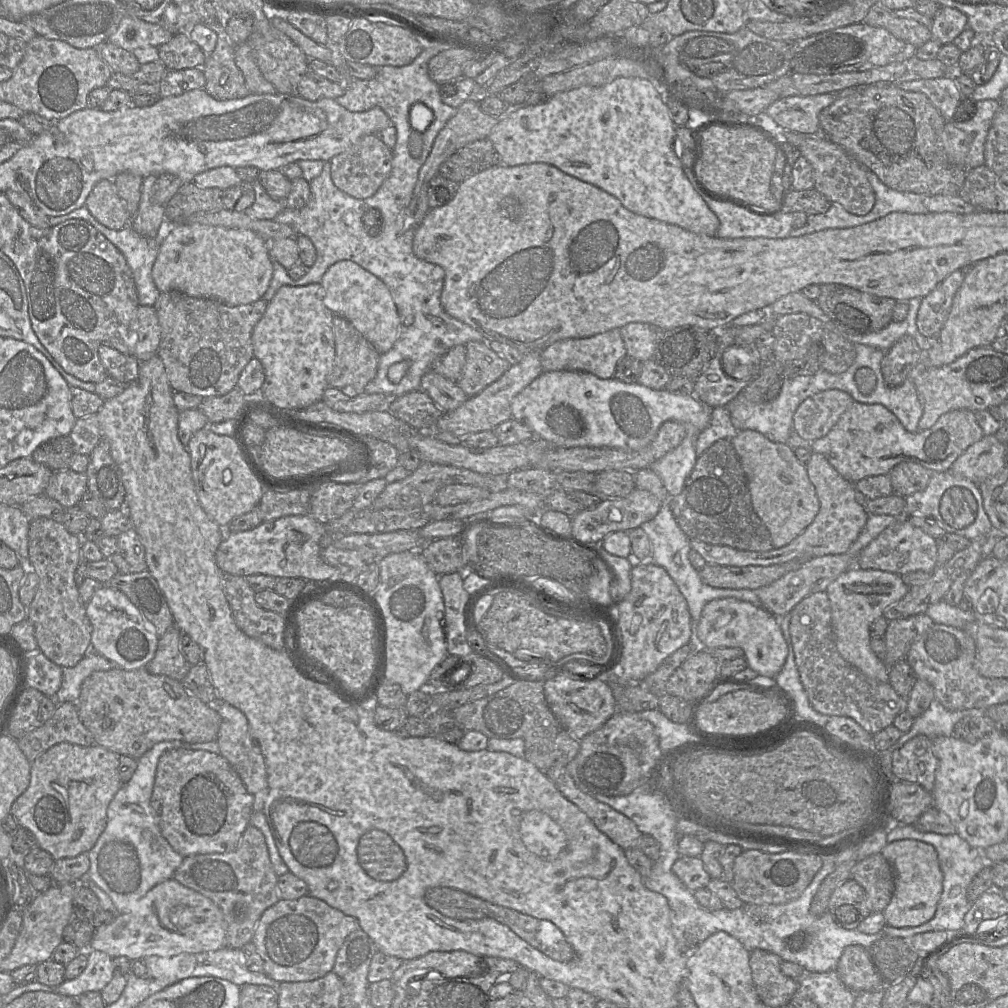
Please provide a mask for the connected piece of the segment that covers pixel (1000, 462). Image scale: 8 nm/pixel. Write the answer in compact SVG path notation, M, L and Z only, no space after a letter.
M984 435L958 457L949 471L978 485L1007 465L1006 449L1007 446L998 441L995 435Z

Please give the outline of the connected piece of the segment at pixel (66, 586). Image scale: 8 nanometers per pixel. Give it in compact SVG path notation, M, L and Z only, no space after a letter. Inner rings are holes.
M44 517L30 520L26 566L35 571L39 582L27 619L34 625L40 651L61 667L75 666L91 651L92 624L74 579L77 566L84 560L82 540L82 536L68 532L62 522Z

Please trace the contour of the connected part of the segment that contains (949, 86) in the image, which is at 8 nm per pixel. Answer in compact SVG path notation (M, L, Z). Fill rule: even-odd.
M955 73L937 79L921 79L892 85L926 95L947 122L953 121L956 109L963 99Z

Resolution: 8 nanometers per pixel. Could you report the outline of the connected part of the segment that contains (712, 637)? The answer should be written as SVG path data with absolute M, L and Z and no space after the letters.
M732 597L715 599L704 606L698 621L696 643L709 651L723 647L741 648L748 667L770 679L780 672L788 655L778 618L763 607Z

